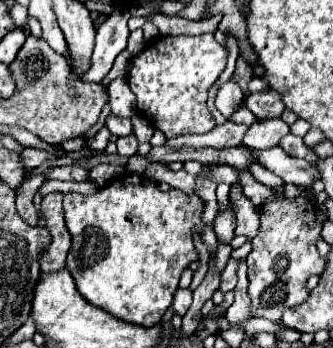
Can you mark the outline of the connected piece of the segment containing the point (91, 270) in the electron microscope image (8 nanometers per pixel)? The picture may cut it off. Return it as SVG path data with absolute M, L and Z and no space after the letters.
M124 174L124 178L106 184L90 196L74 192L64 194L66 228L72 236L66 268L70 270L82 298L122 322L132 322L144 328L156 326L172 304L182 270L192 260L198 260L198 252L192 244L192 230L202 230L202 208L204 202L196 194L182 194L176 188L162 192L158 190L158 184L148 180L144 174Z

